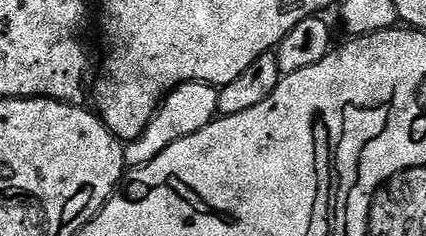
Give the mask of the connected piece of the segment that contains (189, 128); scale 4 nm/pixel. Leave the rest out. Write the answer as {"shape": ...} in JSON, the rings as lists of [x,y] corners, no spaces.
{"shape":[[[189,80],[173,88],[164,101],[157,108],[156,113],[150,118],[146,130],[138,134],[138,138],[124,144],[125,169],[135,170],[154,162],[166,146],[174,146],[182,138],[190,138],[190,134],[198,134],[218,116],[218,88],[214,84],[204,84],[201,80]]]}

